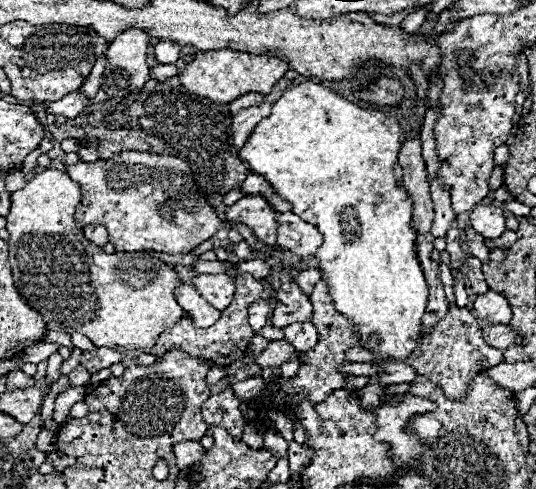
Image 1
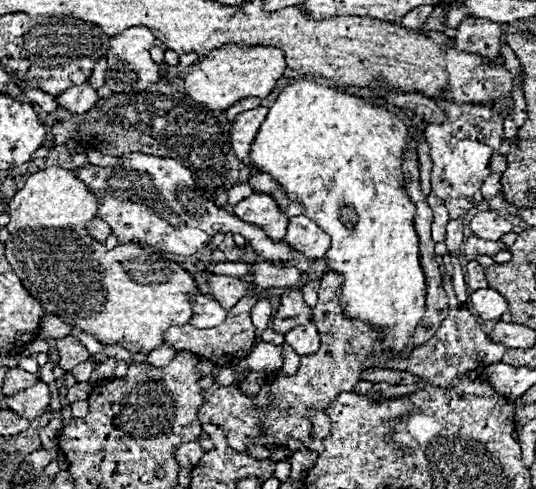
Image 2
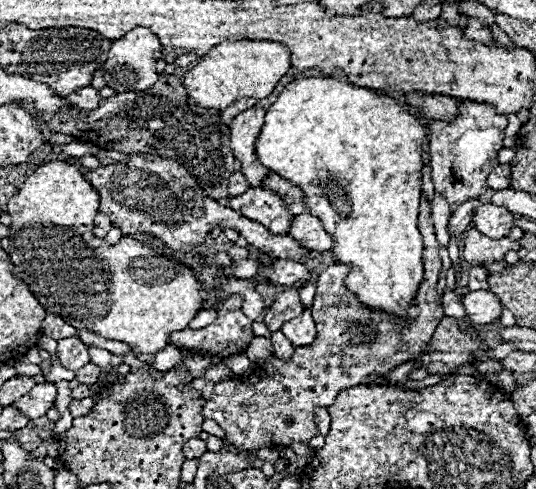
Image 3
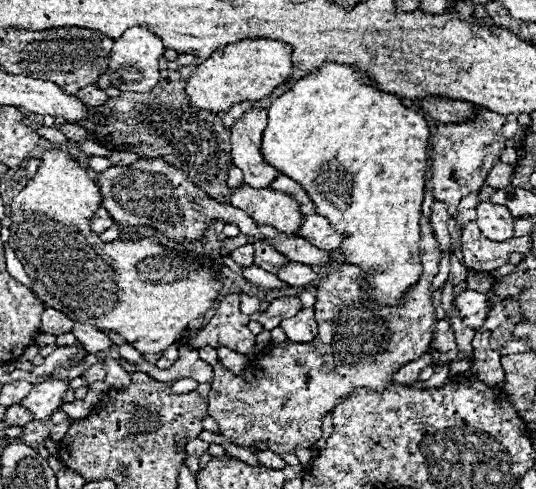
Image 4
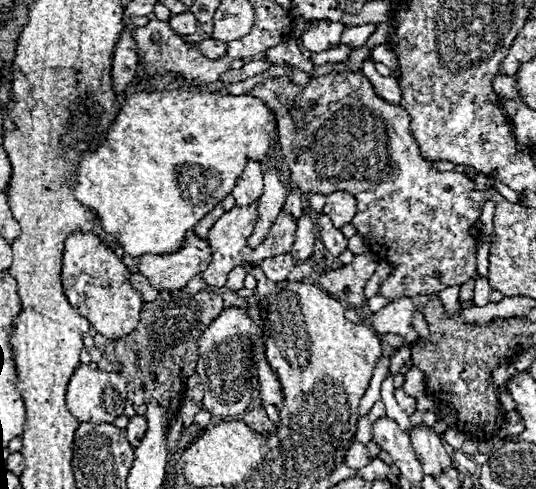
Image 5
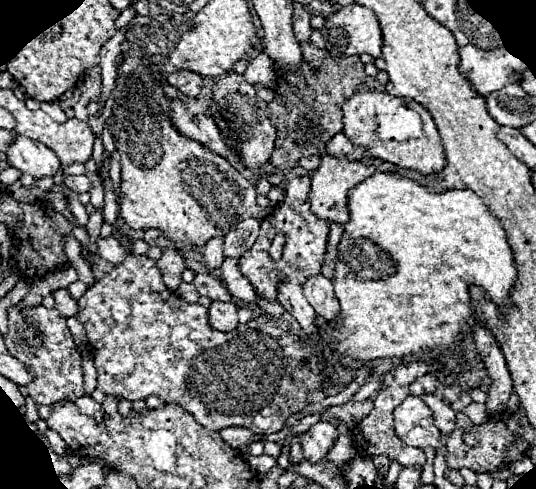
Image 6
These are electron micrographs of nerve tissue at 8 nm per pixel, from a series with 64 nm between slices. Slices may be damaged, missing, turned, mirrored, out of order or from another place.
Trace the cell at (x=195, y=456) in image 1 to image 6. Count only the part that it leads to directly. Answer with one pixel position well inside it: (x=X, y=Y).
(x=64, y=304)

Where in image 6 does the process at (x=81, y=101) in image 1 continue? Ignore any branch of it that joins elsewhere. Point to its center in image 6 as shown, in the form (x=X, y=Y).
(x=301, y=19)

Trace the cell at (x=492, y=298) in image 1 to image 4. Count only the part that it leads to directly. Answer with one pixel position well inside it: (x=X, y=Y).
(x=472, y=305)

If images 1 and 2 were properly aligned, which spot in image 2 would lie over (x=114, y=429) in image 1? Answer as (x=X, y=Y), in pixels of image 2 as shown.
(x=114, y=430)

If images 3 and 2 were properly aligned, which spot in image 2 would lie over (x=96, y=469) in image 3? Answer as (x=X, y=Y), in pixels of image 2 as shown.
(x=97, y=471)

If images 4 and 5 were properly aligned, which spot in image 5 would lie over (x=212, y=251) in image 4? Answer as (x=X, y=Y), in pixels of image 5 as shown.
(x=273, y=300)

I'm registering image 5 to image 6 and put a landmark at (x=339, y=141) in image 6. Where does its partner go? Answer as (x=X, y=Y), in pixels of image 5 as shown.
(x=154, y=297)

